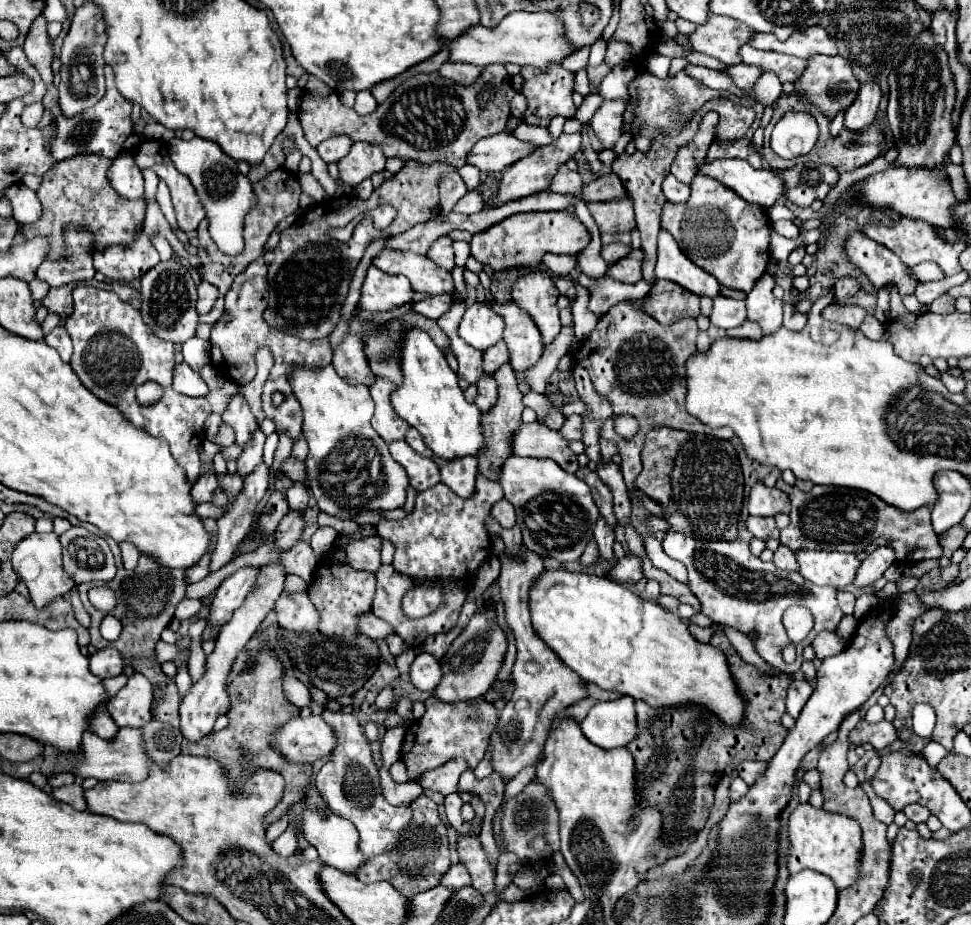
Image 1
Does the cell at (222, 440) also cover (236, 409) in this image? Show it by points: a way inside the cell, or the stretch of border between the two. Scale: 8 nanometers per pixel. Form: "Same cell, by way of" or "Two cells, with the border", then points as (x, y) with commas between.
Two cells, with the border (223, 422), (229, 424), (229, 426), (231, 426), (231, 428), (233, 428), (233, 430), (235, 431), (235, 443)

